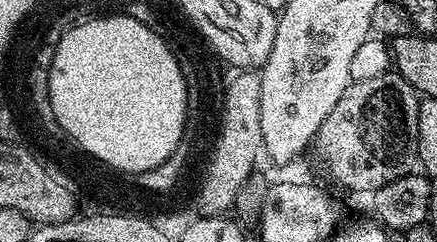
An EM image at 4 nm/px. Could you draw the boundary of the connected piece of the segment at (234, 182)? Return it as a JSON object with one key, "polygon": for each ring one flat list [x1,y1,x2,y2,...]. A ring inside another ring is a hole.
{"polygon":[[238,71,226,85,226,98,220,102,222,126,220,127,220,144,206,175,204,187,195,190,194,205,201,217,218,217,233,210,236,191,255,172,258,153,263,152,262,132,260,131,260,87,261,76,254,71]]}

